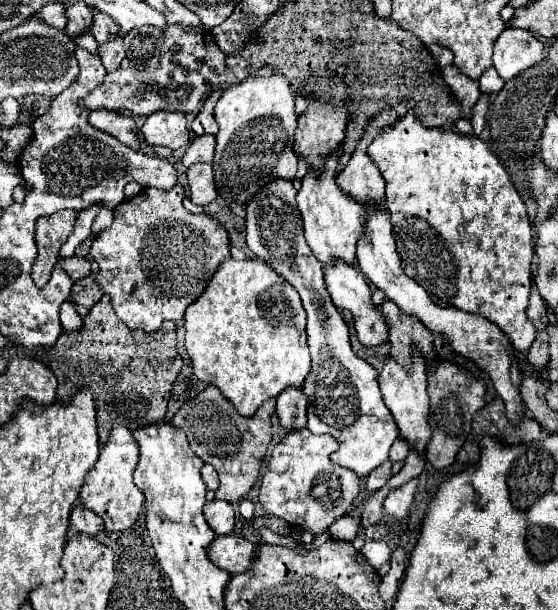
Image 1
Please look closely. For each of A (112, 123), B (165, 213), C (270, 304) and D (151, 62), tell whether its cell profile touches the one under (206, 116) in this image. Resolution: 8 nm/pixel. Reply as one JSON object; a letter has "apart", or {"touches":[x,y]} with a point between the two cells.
{"A":"apart","B":"apart","C":"apart","D":{"touches":[207,97]}}

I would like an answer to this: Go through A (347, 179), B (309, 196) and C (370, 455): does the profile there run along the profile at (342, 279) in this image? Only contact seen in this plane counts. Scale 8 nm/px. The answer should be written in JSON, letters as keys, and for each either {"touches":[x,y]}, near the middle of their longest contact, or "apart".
{"A":"apart","B":{"touches":[339,258]},"C":{"touches":[328,290]}}

